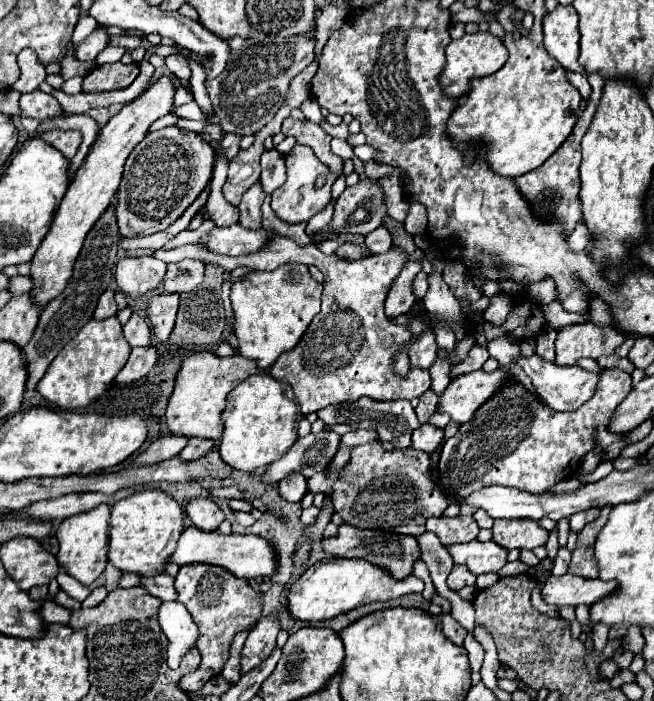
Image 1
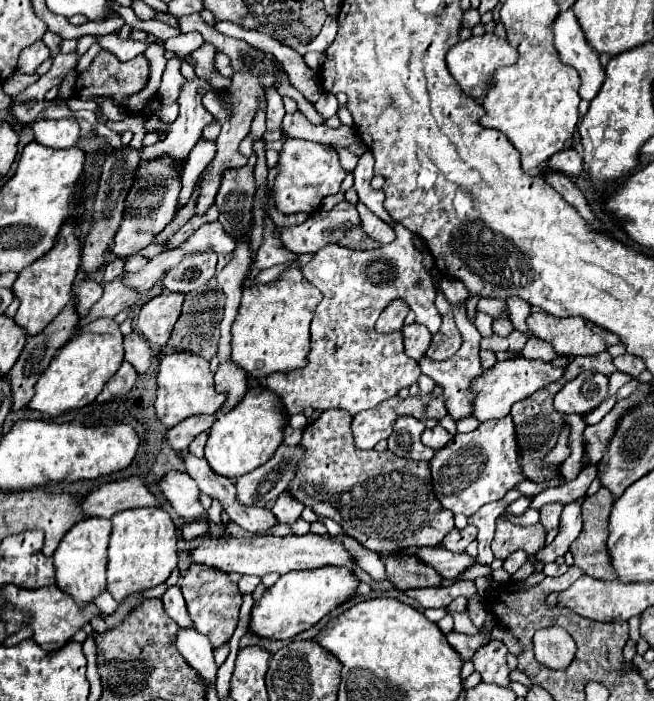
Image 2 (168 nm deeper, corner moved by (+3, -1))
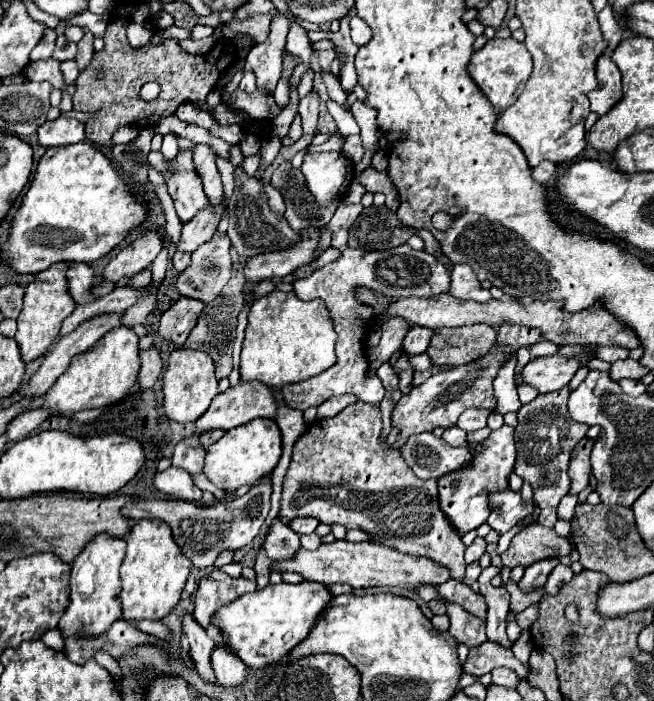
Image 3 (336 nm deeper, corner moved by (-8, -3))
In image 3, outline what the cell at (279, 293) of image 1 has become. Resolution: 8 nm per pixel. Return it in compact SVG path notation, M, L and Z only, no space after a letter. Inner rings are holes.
M272 291L250 307L240 353L240 379L262 381L274 389L306 381L336 363L334 343L336 331L324 301L300 301L294 291Z

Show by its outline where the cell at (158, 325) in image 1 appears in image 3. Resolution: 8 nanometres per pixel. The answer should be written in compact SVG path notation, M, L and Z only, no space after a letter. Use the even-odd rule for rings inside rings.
M180 297L160 319L160 335L178 347L184 345L190 331L194 329L204 303L188 297Z

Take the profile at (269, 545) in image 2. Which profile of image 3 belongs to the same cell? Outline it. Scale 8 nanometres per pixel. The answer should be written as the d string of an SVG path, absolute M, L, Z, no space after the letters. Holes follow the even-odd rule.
M334 541L330 545L320 545L316 551L300 549L294 559L284 563L274 563L272 571L296 571L308 581L318 581L324 585L348 583L354 589L382 587L382 585L416 589L422 583L436 587L450 579L446 567L440 567L438 563L428 561L426 557L412 557L380 543L348 543L348 541Z

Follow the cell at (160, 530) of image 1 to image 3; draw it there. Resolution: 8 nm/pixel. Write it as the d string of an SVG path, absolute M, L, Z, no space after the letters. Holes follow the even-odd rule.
M136 521L132 531L126 535L126 559L120 569L122 577L122 619L138 623L142 619L150 621L162 621L166 615L170 615L180 601L180 595L184 591L186 579L190 575L188 559L182 555L182 551L176 547L170 527L160 521Z

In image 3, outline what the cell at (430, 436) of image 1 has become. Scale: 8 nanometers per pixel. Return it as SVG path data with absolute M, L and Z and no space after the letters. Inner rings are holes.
M448 427L442 435L442 439L450 445L450 447L462 447L466 445L466 431L462 431L460 427Z

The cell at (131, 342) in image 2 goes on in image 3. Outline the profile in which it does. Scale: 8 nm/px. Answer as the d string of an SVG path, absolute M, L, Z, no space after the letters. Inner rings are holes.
M152 347L148 351L142 351L140 353L140 359L142 359L142 367L140 367L140 377L138 377L138 385L142 389L150 389L154 387L154 383L158 381L160 373L162 373L162 359L160 359L160 353Z

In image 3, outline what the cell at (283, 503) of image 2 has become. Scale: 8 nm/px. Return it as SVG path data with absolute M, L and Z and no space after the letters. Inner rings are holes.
M300 517L300 519L292 519L288 525L290 525L296 533L300 533L300 535L308 535L308 533L314 533L314 529L318 527L318 519Z

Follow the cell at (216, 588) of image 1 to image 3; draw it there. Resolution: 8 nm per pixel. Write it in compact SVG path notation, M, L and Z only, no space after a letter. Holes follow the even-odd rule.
M212 571L206 575L196 591L196 607L194 607L194 619L206 629L206 633L216 641L222 643L220 631L210 625L210 617L224 605L234 599L238 599L244 593L256 591L256 581L248 581L244 577L230 577L226 573Z

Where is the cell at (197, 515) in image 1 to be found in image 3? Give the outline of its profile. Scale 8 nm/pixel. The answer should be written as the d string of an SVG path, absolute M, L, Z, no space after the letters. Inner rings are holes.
M170 467L166 471L160 471L154 475L154 487L160 493L172 495L176 499L200 503L202 501L202 491L194 485L192 477L186 471L180 471L178 467Z

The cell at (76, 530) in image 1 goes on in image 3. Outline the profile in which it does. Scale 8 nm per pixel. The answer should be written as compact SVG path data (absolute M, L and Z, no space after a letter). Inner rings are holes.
M98 535L94 537L86 549L76 557L72 563L72 575L70 575L70 605L60 617L58 629L62 637L72 637L76 633L88 635L88 637L98 637L112 627L114 619L120 619L122 615L122 603L120 603L120 565L124 561L124 551L126 551L126 541L124 539L114 539L108 535Z

